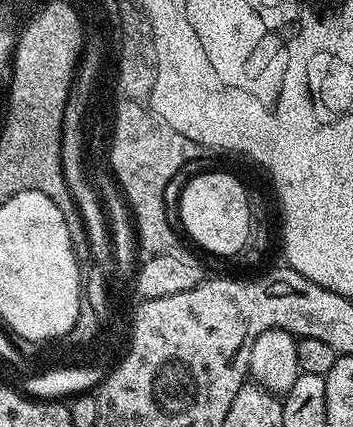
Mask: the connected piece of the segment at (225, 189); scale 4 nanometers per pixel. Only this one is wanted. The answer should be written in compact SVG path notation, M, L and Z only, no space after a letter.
M200 173L190 178L180 193L178 221L183 232L189 238L192 236L206 252L235 258L249 234L251 215L248 192L232 173Z

